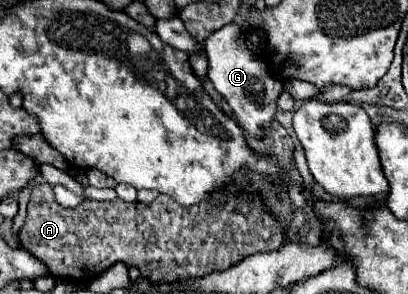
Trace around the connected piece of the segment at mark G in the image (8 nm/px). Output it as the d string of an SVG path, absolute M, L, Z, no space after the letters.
M226 24L216 30L204 44L208 56L208 78L214 88L228 100L240 128L262 140L276 116L276 102L282 92L282 82L272 74L268 64L254 56L244 44L244 32L236 24Z

